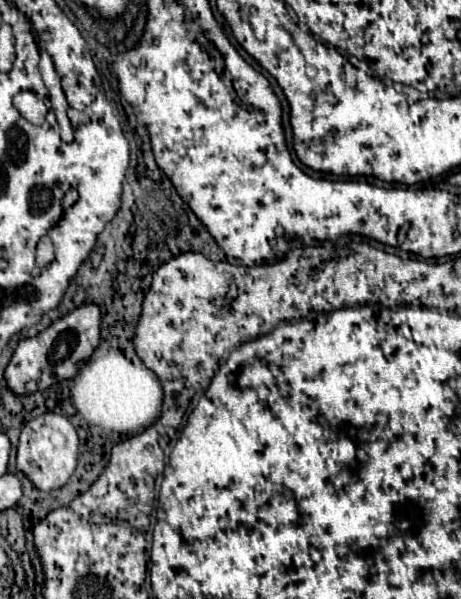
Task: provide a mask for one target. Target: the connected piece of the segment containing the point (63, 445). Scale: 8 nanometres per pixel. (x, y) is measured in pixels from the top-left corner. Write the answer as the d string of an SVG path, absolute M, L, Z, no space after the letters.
M43 413L31 419L21 431L17 447L17 469L23 471L41 491L61 489L77 467L77 453L79 437L71 421L57 413Z

